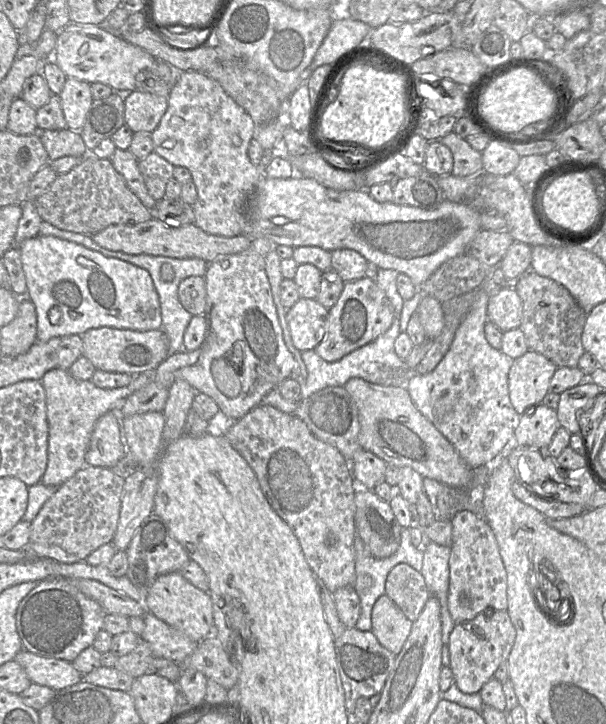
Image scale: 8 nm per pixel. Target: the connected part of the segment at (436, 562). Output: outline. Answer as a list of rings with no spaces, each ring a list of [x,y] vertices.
[[[427,541],[423,547],[423,552],[421,573],[425,578],[430,596],[436,597],[440,603],[442,642],[449,644],[450,634],[455,627],[455,622],[448,608],[451,547]]]

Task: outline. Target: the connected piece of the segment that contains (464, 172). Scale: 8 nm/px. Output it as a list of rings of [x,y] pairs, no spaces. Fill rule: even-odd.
[[[453,131],[439,141],[447,146],[453,155],[452,175],[465,177],[483,170],[482,152],[476,151]]]

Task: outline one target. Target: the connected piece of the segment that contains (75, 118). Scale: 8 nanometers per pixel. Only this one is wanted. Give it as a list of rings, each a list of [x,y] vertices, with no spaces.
[[[67,77],[63,89],[58,96],[67,128],[77,131],[80,134],[80,130],[84,125],[94,100],[90,84],[85,81]]]

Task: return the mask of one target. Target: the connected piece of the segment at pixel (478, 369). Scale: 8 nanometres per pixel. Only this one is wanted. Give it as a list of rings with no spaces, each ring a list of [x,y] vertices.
[[[488,277],[486,283],[475,291],[474,302],[456,330],[452,344],[442,360],[429,373],[419,374],[413,371],[405,384],[417,409],[447,438],[470,468],[492,465],[503,456],[513,444],[514,432],[520,418],[509,396],[508,374],[514,359],[492,347],[485,337],[489,298]]]

